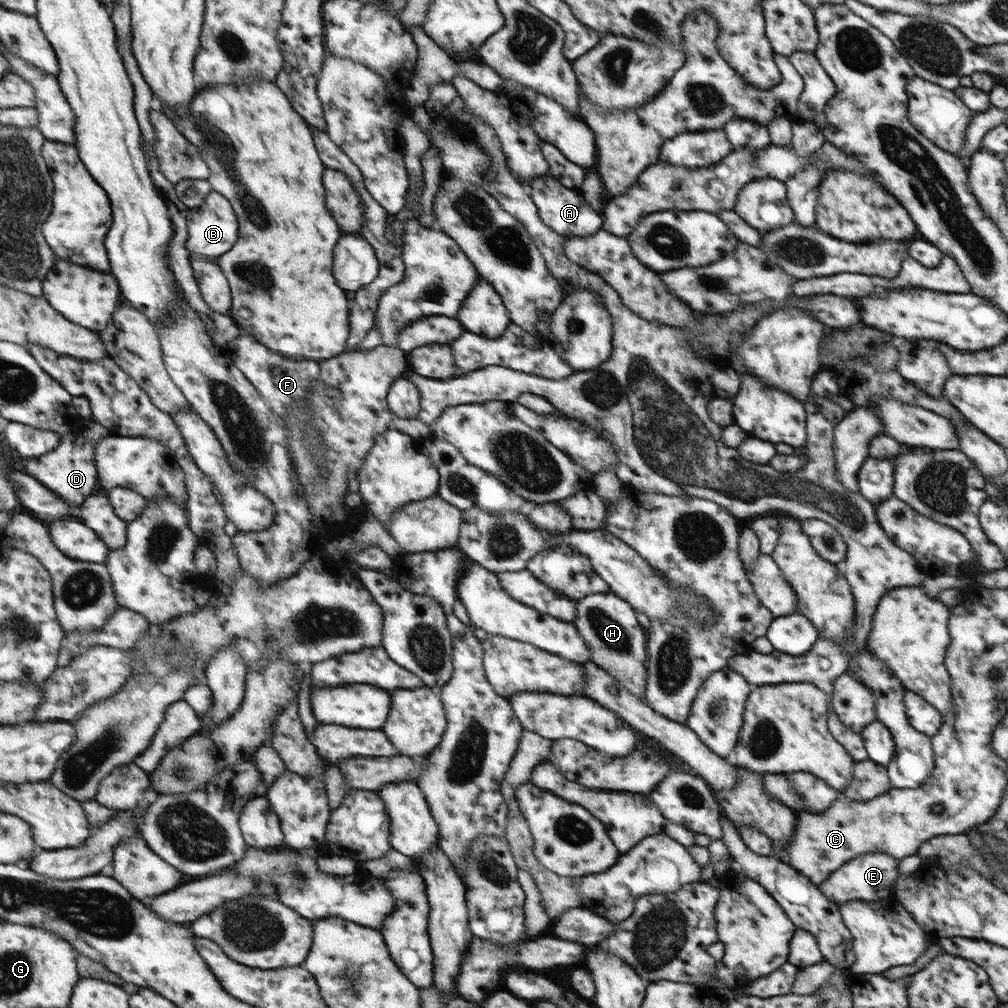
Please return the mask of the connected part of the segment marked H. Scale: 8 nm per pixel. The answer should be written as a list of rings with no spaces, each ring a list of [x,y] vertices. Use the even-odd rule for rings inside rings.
[[[612,589],[577,600],[576,624],[578,632],[590,651],[591,661],[611,674],[622,686],[647,702],[646,682],[646,634],[636,622],[633,605],[616,596]]]

